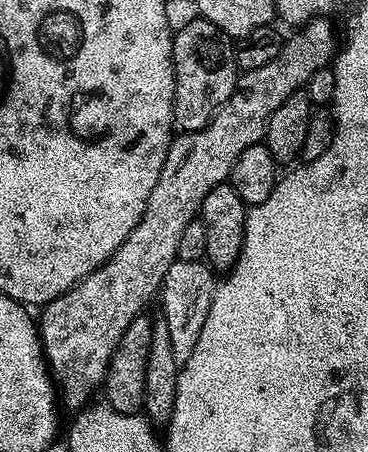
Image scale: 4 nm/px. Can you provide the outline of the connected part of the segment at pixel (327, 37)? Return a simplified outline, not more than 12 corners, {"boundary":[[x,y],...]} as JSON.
{"boundary":[[322,16],[169,145],[131,236],[40,311],[60,405],[102,389],[207,192],[339,49]]}

